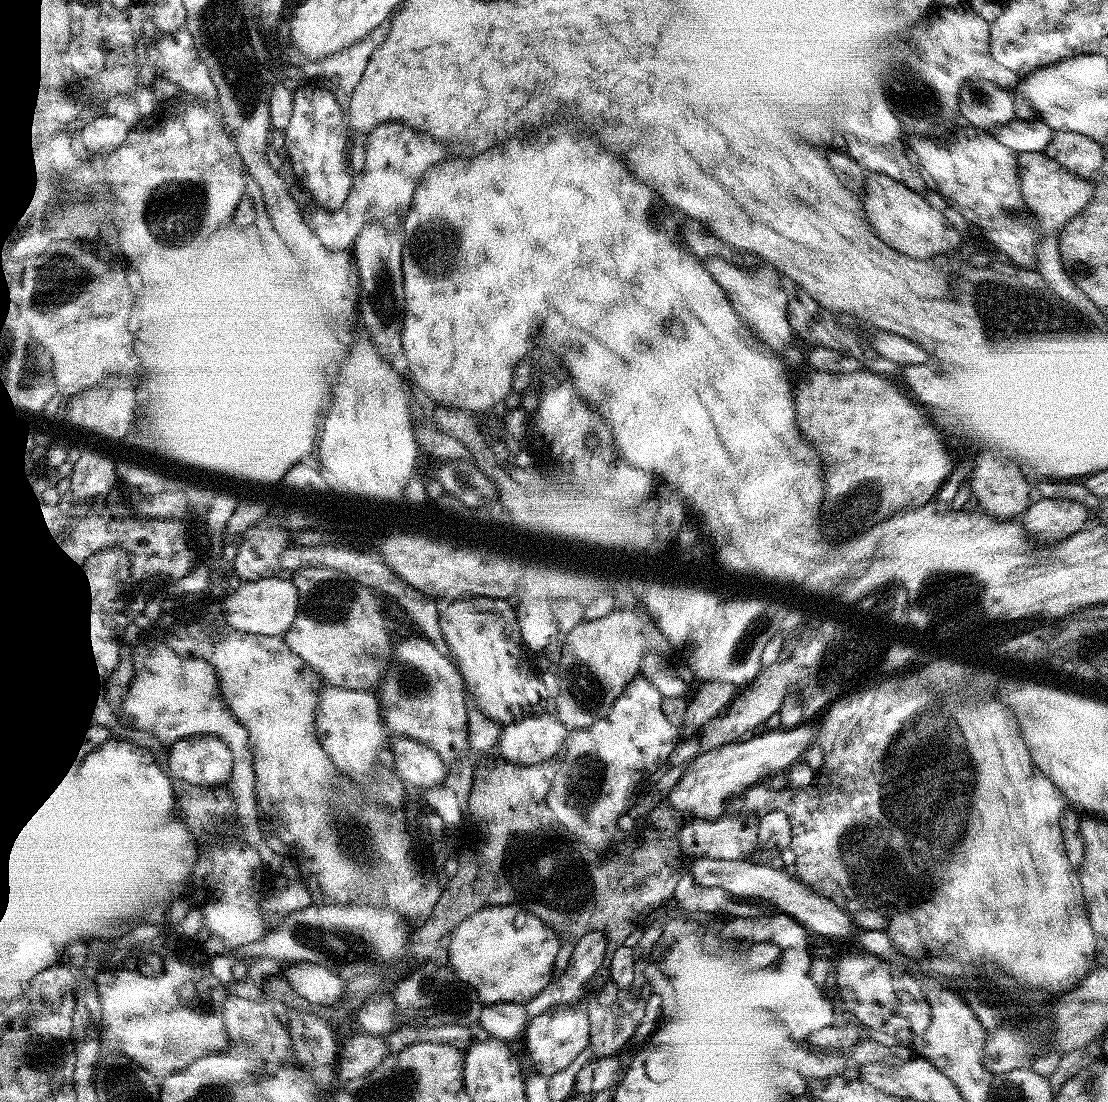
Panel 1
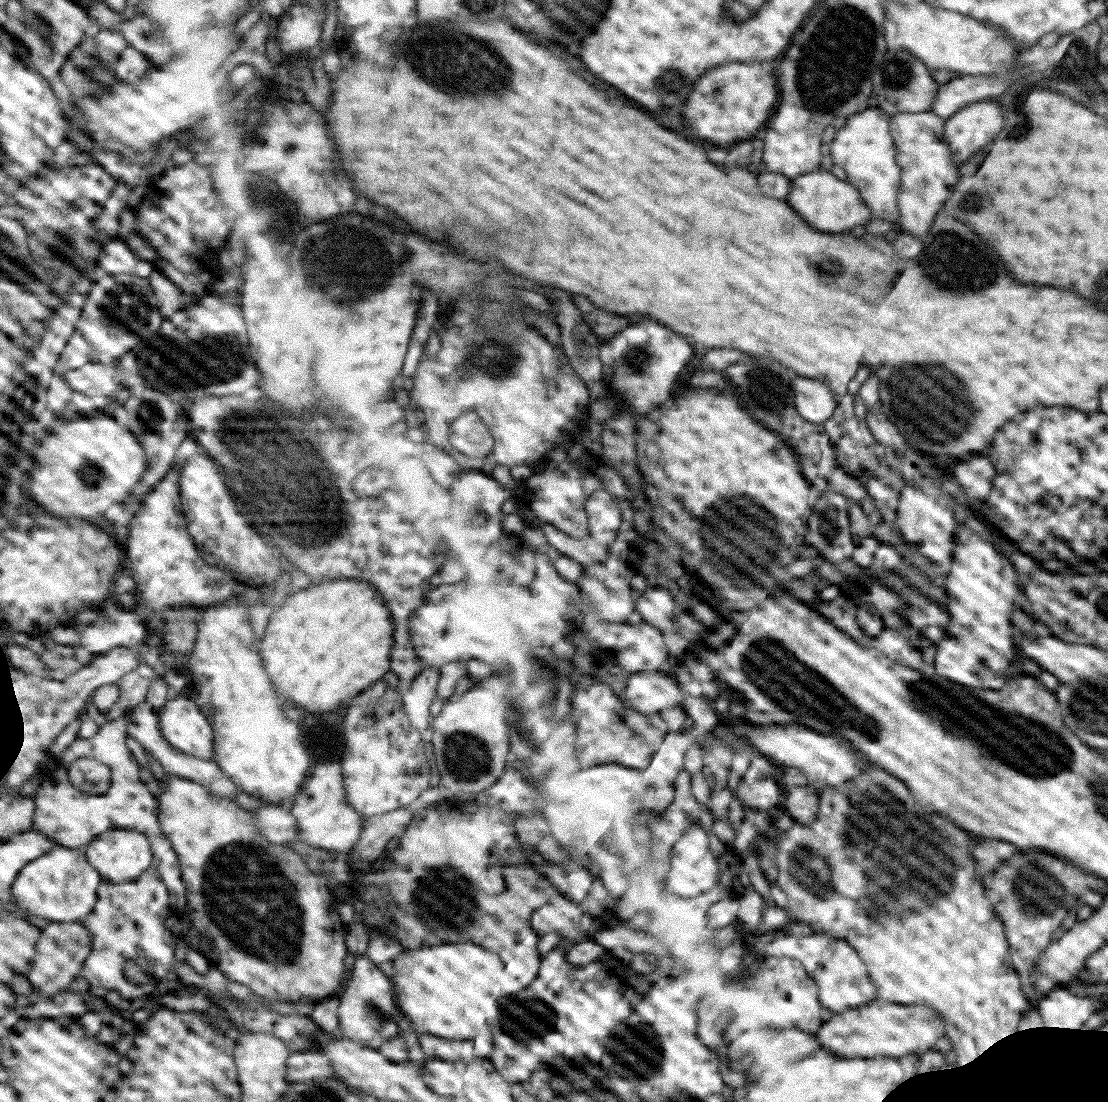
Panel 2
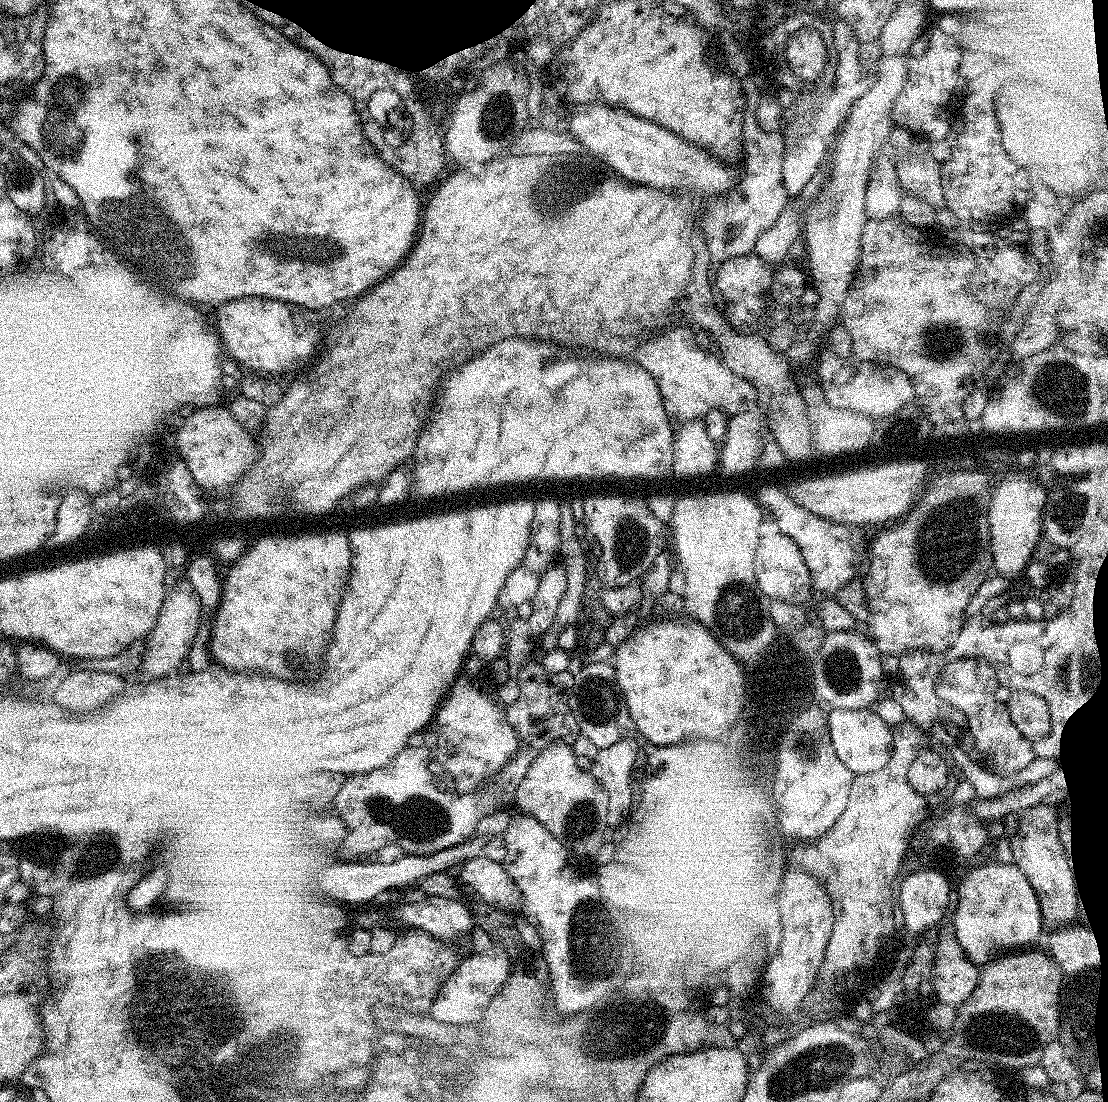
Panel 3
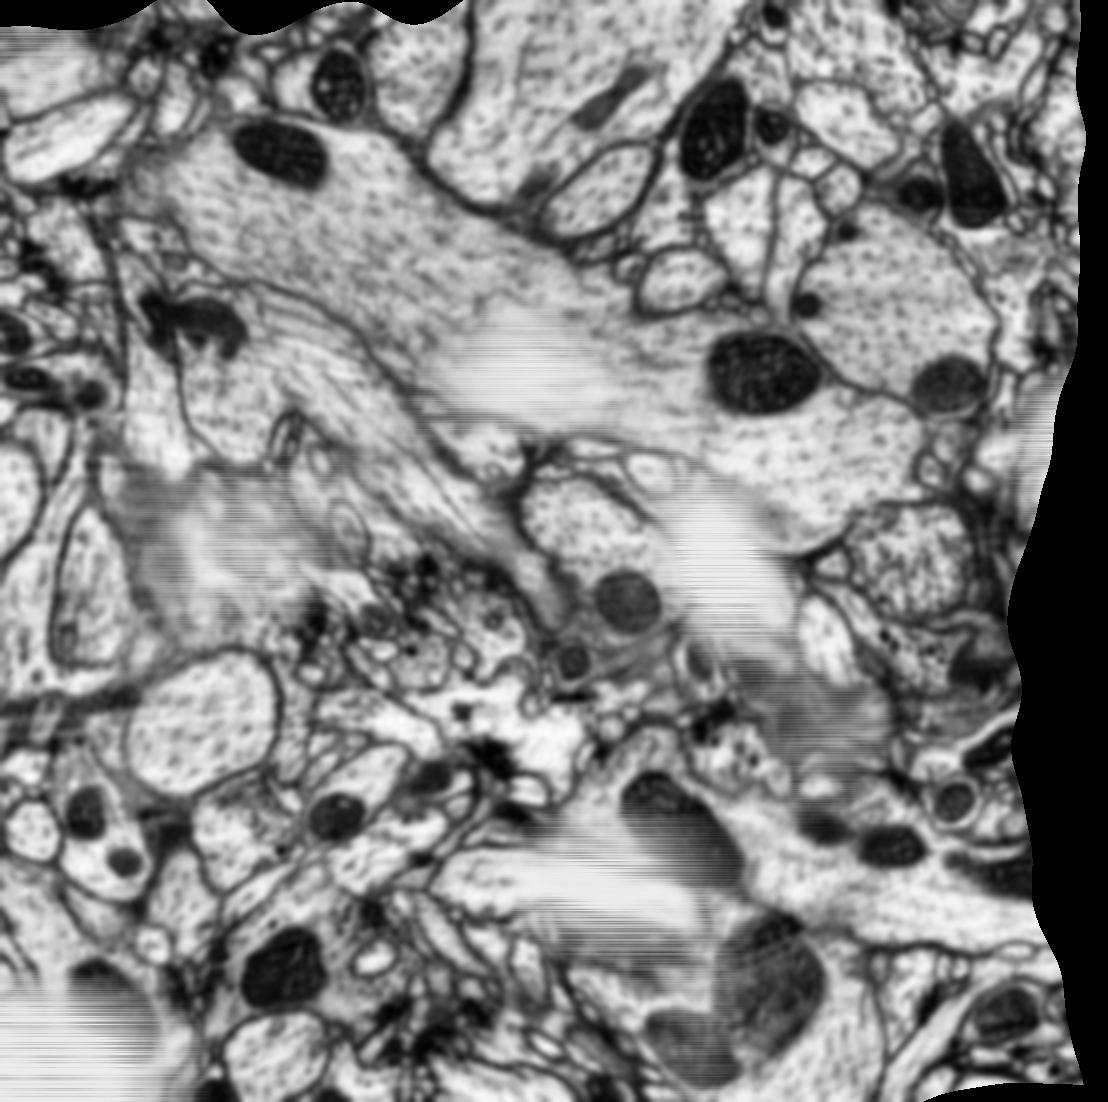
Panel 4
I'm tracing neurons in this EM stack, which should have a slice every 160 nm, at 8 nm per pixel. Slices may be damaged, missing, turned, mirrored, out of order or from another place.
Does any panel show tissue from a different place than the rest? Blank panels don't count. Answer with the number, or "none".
none

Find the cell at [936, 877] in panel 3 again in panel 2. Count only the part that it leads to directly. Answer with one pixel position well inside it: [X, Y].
[124, 856]

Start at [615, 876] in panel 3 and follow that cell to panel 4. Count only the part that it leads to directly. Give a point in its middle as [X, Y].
[240, 903]

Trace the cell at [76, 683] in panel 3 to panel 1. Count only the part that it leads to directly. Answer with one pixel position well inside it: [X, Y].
[1056, 520]

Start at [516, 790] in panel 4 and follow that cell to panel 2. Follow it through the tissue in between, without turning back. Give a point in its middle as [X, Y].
[650, 693]

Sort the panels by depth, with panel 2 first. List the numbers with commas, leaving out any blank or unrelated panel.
2, 4, 1, 3

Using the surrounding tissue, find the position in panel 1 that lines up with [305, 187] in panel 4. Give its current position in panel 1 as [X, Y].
[545, 8]

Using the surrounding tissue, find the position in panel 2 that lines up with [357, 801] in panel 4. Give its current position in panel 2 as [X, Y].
[490, 730]

